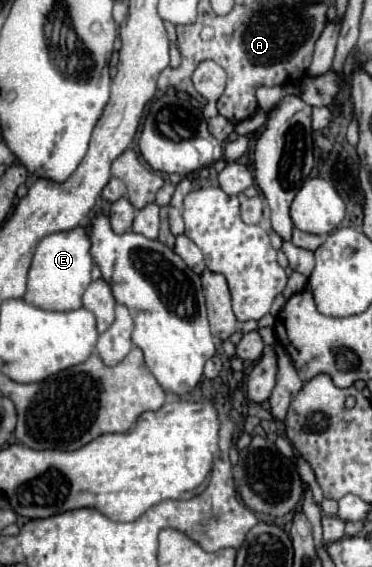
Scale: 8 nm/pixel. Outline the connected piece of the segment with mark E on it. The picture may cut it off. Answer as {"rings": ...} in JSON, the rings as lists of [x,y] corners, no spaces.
{"rings":[[[78,226],[68,232],[56,232],[44,236],[36,246],[32,266],[28,272],[28,290],[24,300],[42,310],[78,310],[82,306],[82,294],[88,288],[92,272],[90,238],[88,228]]]}

